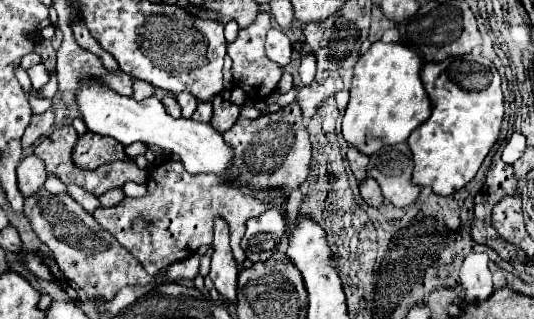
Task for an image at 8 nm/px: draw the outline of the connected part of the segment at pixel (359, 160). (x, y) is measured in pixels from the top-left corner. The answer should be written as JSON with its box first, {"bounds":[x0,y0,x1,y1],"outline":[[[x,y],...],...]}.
{"bounds":[347,147,369,181],"outline":[[[349,147],[347,159],[349,159],[349,167],[351,167],[353,175],[357,177],[357,181],[363,181],[363,179],[367,177],[365,167],[367,167],[367,163],[369,163],[369,157],[363,155],[363,153],[359,153],[355,147]]]}

